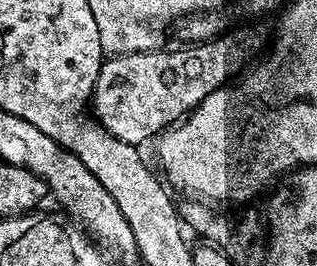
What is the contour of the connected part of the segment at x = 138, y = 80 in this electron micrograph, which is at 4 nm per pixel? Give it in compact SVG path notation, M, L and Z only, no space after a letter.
M244 28L231 32L195 46L181 47L184 49L180 56L165 50L108 56L92 91L90 108L95 119L105 125L114 138L137 146L143 145L144 136L140 132L175 125L214 90L225 87L231 76L239 77L245 71L247 60L252 56L252 36Z

